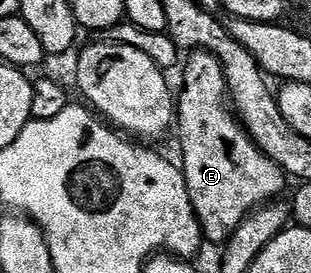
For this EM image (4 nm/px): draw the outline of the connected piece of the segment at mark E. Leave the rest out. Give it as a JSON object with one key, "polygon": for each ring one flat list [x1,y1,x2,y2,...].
{"polygon":[[192,51,182,64,183,88,177,91,177,131,179,127,179,151,183,154,181,170,189,189,189,201,195,210,199,228,208,244,223,245,245,221,247,215,280,198,289,184,288,176,266,153,251,140,240,123,238,115,229,106,227,78,221,61,209,51]]}

